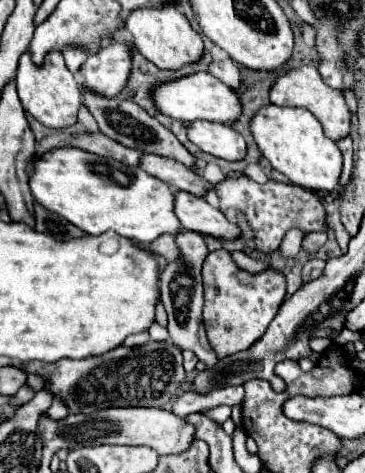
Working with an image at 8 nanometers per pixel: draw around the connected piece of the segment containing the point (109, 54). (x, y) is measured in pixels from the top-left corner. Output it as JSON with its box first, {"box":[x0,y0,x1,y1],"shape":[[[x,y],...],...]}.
{"box":[81,42,133,98],"shape":[[[113,42],[87,58],[81,68],[83,86],[113,98],[125,88],[129,70],[133,70],[131,48],[127,44],[123,46],[119,42]]]}

